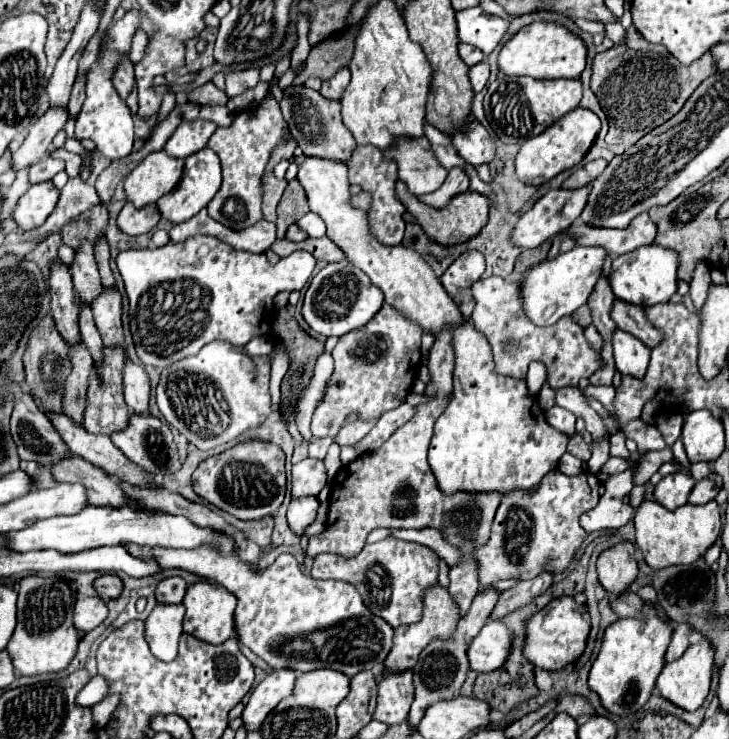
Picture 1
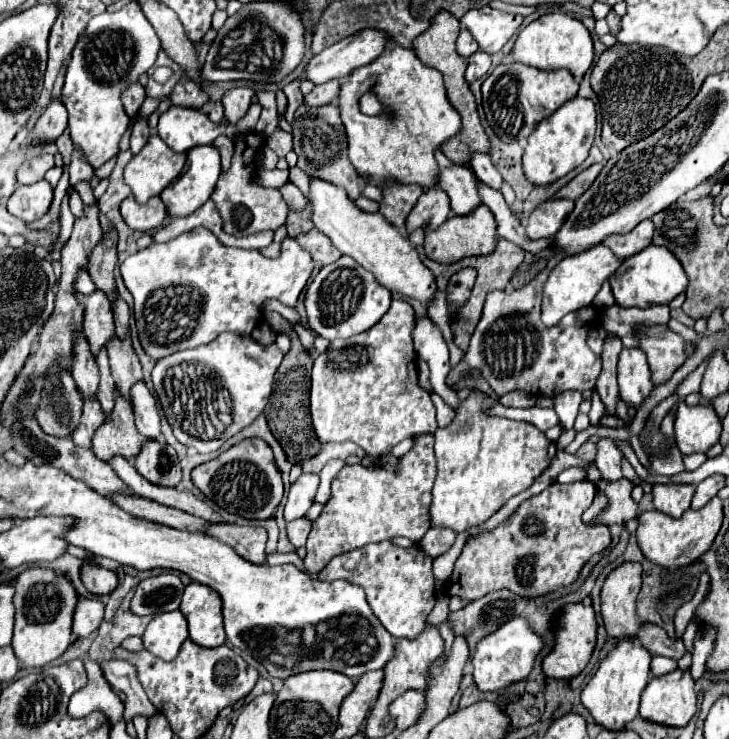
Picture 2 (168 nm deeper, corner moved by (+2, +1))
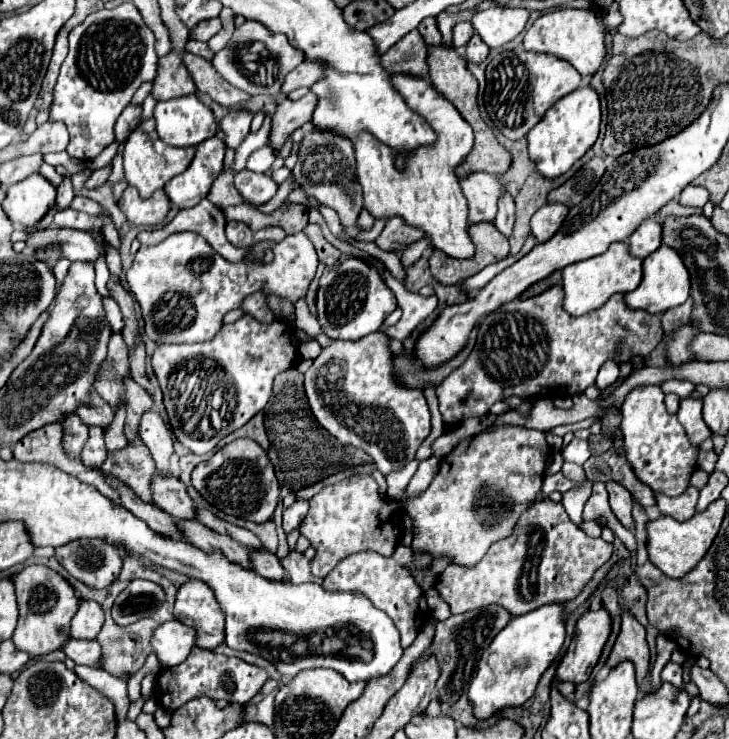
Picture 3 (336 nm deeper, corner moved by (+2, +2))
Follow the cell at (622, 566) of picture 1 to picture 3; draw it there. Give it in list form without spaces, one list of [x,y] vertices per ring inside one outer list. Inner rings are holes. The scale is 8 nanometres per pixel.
[[[623,612],[621,632],[611,650],[611,656],[607,658],[607,666],[615,668],[623,660],[629,660],[635,666],[637,686],[641,694],[647,694],[647,686],[643,682],[649,672],[649,648],[645,642],[645,628],[639,626],[639,622],[629,612]]]

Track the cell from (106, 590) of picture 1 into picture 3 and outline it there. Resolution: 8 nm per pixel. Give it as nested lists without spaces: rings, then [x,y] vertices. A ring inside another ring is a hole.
[[[71,540],[71,544],[63,544],[55,548],[55,560],[77,580],[91,588],[109,588],[123,566],[123,556],[119,550],[105,540]]]

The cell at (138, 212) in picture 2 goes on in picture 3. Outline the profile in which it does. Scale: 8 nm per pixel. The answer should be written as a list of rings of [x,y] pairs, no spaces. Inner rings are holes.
[[[127,186],[127,190],[123,192],[123,196],[119,200],[119,208],[125,212],[125,216],[131,224],[155,226],[155,224],[161,224],[163,218],[167,216],[171,202],[169,202],[165,190],[159,190],[151,198],[143,200],[139,196],[137,188]]]

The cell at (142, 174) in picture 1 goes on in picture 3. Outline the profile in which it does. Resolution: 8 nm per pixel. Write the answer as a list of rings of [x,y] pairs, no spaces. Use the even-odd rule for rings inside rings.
[[[143,120],[129,136],[129,140],[123,146],[123,168],[125,168],[125,180],[129,186],[135,186],[143,198],[149,198],[155,190],[163,188],[173,176],[181,174],[185,168],[189,168],[191,160],[195,156],[195,148],[171,148],[169,144],[163,144],[159,140],[155,130],[155,120]]]

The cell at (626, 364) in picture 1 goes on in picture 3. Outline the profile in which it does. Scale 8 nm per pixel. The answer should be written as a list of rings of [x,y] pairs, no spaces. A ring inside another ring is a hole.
[[[639,386],[639,388],[635,388],[627,394],[627,398],[621,406],[621,430],[623,430],[623,438],[625,438],[627,462],[631,464],[635,476],[639,478],[639,482],[647,484],[657,494],[665,494],[665,496],[683,494],[685,488],[689,486],[691,474],[697,468],[699,446],[689,442],[685,428],[677,420],[677,414],[667,412],[667,408],[663,404],[663,392],[661,392],[659,386]]]

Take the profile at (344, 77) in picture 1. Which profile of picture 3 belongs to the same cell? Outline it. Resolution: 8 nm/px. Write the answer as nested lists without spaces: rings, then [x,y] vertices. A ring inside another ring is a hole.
[[[311,92],[297,102],[293,102],[289,98],[275,96],[275,104],[277,104],[277,108],[275,108],[275,114],[271,116],[269,146],[277,154],[283,148],[285,140],[293,134],[293,130],[301,128],[305,122],[311,120],[311,112],[315,110],[317,98]]]

